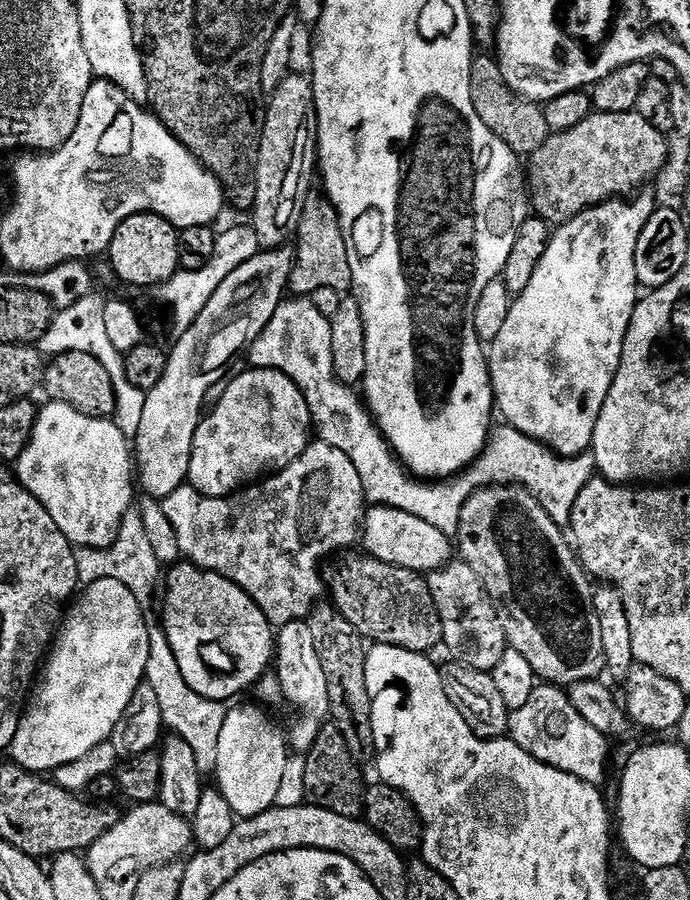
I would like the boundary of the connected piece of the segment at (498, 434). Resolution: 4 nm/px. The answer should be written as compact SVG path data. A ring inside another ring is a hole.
M285 299L278 306L278 310L274 310L274 318L270 318L266 328L247 349L246 356L252 359L251 367L278 370L300 387L312 415L315 435L323 443L334 446L334 450L342 450L342 454L346 454L346 458L350 458L350 462L354 462L354 470L358 470L358 478L362 478L364 499L369 505L393 507L394 510L406 511L417 518L422 518L425 522L430 522L431 526L436 526L442 534L448 537L455 537L458 522L462 516L462 508L469 500L470 495L476 493L478 489L489 488L494 484L515 483L524 487L528 492L534 494L534 498L539 500L542 508L546 510L556 525L567 527L571 523L578 494L581 493L585 483L595 477L596 459L591 451L583 452L578 456L560 457L548 445L543 445L540 441L522 434L517 425L497 423L489 429L487 442L484 444L482 452L460 473L445 482L428 483L423 479L413 478L408 469L400 463L396 453L388 447L388 442L381 434L380 429L373 426L374 417L362 403L361 397L357 393L356 397L352 393L355 391L349 385L342 383L336 376L334 359L331 354L331 322L312 304L311 299Z

